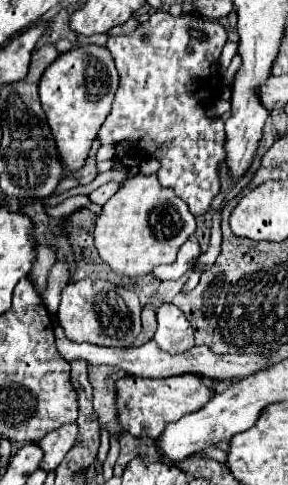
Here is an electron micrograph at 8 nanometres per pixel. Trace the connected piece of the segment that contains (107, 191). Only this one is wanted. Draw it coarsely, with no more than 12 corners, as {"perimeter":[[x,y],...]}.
{"perimeter":[[114,181],[100,185],[90,193],[90,199],[98,205],[106,203],[116,191]]}

